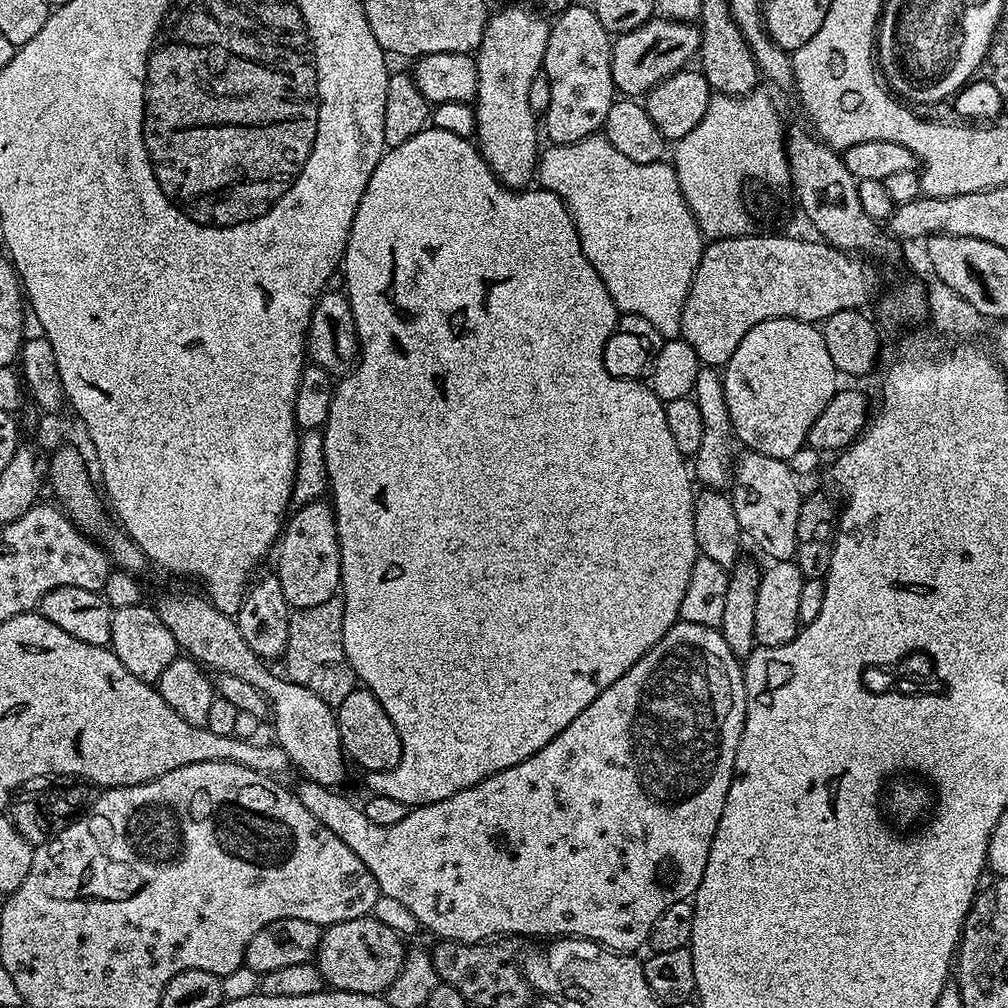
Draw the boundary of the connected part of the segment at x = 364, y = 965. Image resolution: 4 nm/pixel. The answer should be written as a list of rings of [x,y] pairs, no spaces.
[[[372,914],[323,929],[314,963],[324,976],[325,985],[341,992],[367,996],[387,993],[390,982],[398,978],[406,955],[405,942],[399,932],[383,925]]]

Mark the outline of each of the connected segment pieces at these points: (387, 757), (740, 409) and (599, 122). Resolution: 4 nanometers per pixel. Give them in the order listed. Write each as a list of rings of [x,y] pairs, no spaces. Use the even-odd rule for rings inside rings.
[[[358,686],[346,698],[342,698],[340,704],[335,705],[336,721],[338,722],[338,734],[340,735],[340,745],[344,747],[344,755],[349,761],[352,760],[360,768],[365,768],[365,773],[375,774],[394,770],[402,758],[402,742],[398,738],[398,730],[394,730],[394,722],[390,722],[390,714],[382,710],[382,702],[374,698],[374,694],[367,688]]]
[[[790,318],[758,322],[758,326],[754,326],[754,330],[750,330],[742,342],[738,342],[738,350],[734,350],[727,364],[723,365],[722,379],[726,409],[735,439],[739,443],[741,440],[749,452],[787,461],[807,445],[814,418],[826,410],[830,398],[834,398],[838,391],[838,373],[830,359],[830,350],[826,350],[823,331],[815,323]]]
[[[569,3],[551,21],[542,69],[550,82],[550,106],[542,113],[542,132],[553,145],[576,143],[603,129],[618,92],[611,74],[613,41],[587,3]]]

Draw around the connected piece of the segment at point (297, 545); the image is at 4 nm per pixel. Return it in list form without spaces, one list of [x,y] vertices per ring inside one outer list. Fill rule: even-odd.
[[[318,499],[297,507],[287,517],[275,556],[274,574],[282,586],[282,594],[286,594],[289,609],[318,606],[318,602],[326,602],[337,595],[340,592],[342,566],[336,515],[332,513],[331,503]]]

